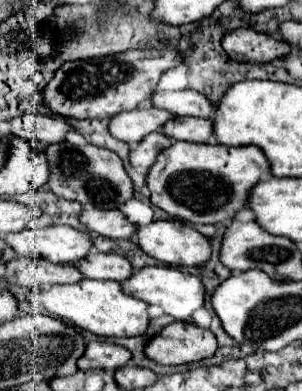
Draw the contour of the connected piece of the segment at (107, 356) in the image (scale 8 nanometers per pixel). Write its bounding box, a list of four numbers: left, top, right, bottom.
[77,342,131,370]

